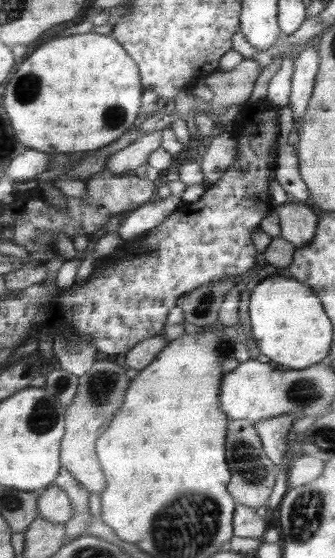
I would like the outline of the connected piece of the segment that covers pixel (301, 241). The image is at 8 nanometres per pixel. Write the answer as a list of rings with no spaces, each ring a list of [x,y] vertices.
[[[293,201],[275,206],[282,221],[282,237],[297,247],[308,246],[317,237],[319,215],[313,209]]]

